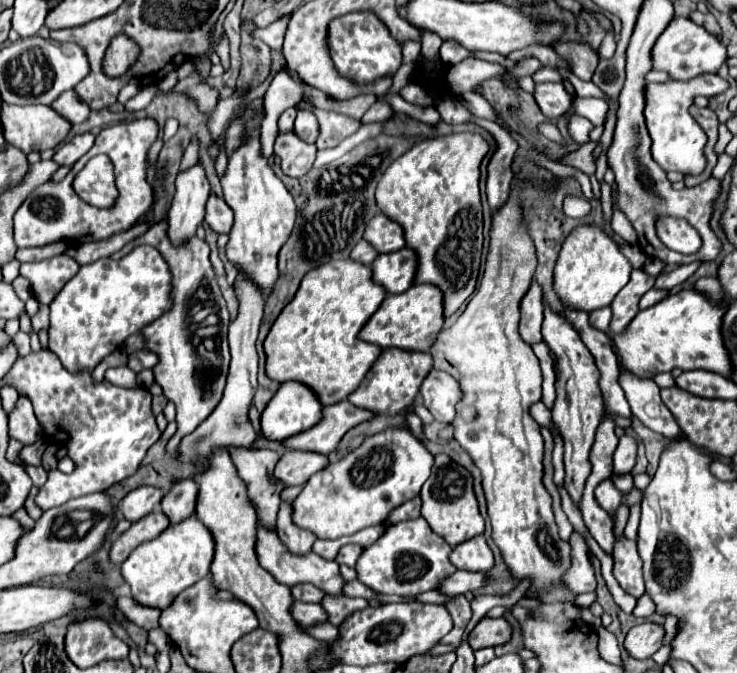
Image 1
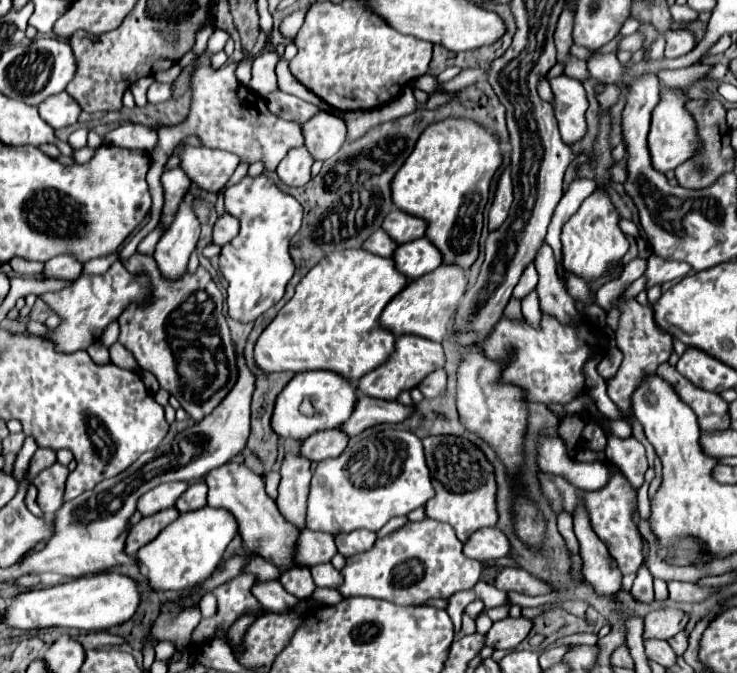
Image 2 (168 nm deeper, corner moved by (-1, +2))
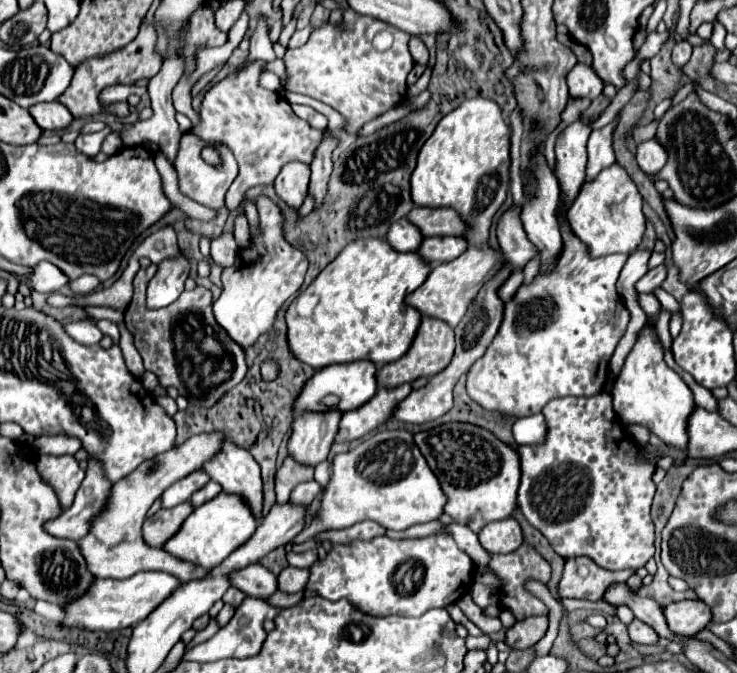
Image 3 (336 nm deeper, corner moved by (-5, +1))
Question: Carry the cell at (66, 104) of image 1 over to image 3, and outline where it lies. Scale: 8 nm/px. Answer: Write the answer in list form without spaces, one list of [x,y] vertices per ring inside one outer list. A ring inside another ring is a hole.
[[[43,102],[43,104],[35,104],[29,108],[31,118],[35,120],[35,124],[43,130],[43,132],[51,132],[51,130],[65,130],[73,116],[67,108],[63,108],[61,102]]]

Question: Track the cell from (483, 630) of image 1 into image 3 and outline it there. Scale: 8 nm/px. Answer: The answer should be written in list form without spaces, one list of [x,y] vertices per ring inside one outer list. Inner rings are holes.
[[[529,616],[523,622],[517,622],[513,628],[507,630],[505,642],[515,650],[525,650],[535,646],[547,632],[549,618],[547,616]]]

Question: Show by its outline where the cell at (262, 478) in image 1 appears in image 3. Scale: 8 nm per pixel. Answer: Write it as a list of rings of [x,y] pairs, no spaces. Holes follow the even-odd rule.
[[[287,456],[283,466],[277,470],[275,476],[276,503],[284,504],[291,494],[291,490],[305,480],[313,480],[313,466],[299,464],[293,456]]]

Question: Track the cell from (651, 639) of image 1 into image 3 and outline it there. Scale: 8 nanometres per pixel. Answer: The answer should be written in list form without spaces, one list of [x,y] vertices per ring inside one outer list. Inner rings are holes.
[[[701,600],[673,602],[663,612],[675,634],[697,634],[711,622],[711,608]]]

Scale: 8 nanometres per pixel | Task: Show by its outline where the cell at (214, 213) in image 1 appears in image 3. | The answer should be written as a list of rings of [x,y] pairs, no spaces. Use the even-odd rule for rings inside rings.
[[[221,234],[219,238],[215,238],[211,242],[211,258],[221,268],[233,266],[235,258],[237,258],[237,252],[239,252],[239,248],[235,244],[233,234]]]

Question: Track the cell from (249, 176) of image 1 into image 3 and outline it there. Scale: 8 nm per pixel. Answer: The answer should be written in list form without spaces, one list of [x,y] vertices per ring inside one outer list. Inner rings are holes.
[[[261,196],[257,200],[257,210],[261,236],[251,240],[249,248],[239,250],[235,266],[223,270],[223,292],[217,302],[213,302],[215,320],[225,328],[231,338],[235,338],[235,342],[239,342],[239,346],[243,346],[243,350],[253,346],[261,334],[273,328],[279,308],[289,296],[293,296],[301,288],[309,266],[305,254],[293,248],[283,238],[281,210],[267,196]]]

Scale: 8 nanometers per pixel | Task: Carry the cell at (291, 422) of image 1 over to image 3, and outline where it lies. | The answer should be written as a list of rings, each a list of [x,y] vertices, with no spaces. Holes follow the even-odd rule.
[[[359,360],[359,362],[349,362],[343,366],[325,366],[323,370],[317,370],[315,376],[307,382],[307,386],[303,388],[303,394],[299,394],[299,402],[295,402],[295,412],[307,412],[307,410],[317,410],[323,408],[321,400],[327,394],[335,394],[339,396],[339,404],[337,410],[349,412],[355,410],[359,406],[363,406],[365,402],[369,402],[369,398],[377,392],[377,380],[375,380],[377,368],[373,362],[367,360]]]

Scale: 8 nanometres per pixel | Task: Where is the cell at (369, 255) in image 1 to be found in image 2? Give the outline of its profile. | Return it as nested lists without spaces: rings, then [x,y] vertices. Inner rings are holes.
[[[375,231],[365,243],[363,243],[363,249],[373,253],[373,255],[379,255],[379,257],[391,257],[391,253],[395,251],[395,243],[387,237],[385,231]]]

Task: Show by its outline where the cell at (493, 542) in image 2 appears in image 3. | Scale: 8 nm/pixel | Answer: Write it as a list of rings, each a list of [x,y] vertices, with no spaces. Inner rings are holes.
[[[505,518],[487,524],[479,532],[479,542],[491,554],[509,554],[523,544],[523,532],[515,518]]]

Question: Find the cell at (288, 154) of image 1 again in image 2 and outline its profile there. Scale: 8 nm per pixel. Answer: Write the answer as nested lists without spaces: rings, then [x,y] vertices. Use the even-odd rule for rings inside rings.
[[[305,147],[291,149],[287,153],[287,157],[279,163],[277,175],[289,187],[305,185],[311,179],[311,165],[313,165],[313,161],[315,159],[311,157],[311,153]]]

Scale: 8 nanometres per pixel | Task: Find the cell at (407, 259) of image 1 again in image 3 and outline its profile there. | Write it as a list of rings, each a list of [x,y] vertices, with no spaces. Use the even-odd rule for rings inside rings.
[[[433,236],[433,238],[423,240],[423,246],[419,248],[419,254],[431,264],[441,264],[441,262],[457,258],[467,248],[469,248],[467,238],[461,238],[461,236]]]

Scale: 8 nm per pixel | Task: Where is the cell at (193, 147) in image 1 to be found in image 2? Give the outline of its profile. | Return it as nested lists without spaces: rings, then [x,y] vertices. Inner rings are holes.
[[[171,169],[171,171],[163,173],[161,183],[165,189],[165,207],[161,213],[161,221],[163,221],[163,227],[167,229],[177,213],[183,193],[187,193],[187,189],[191,187],[191,181],[183,169]]]

